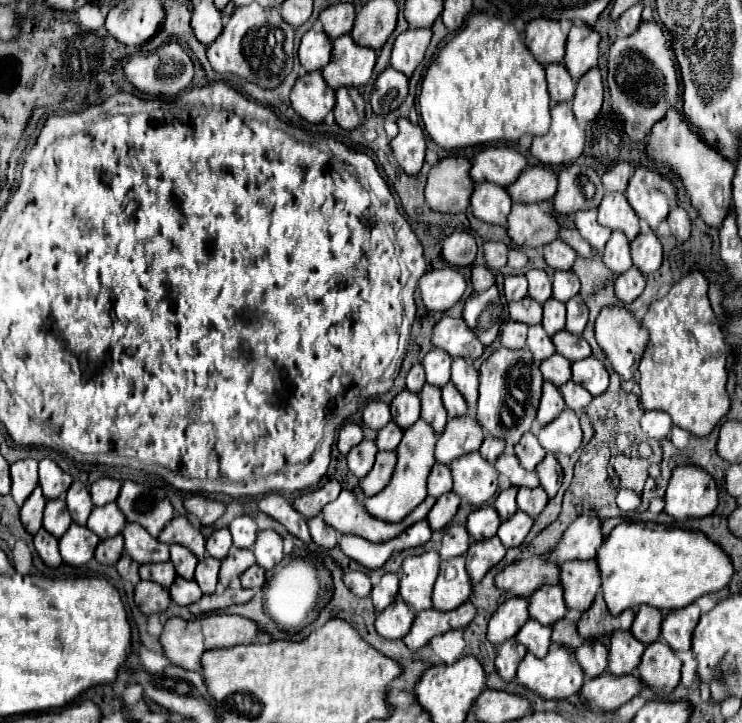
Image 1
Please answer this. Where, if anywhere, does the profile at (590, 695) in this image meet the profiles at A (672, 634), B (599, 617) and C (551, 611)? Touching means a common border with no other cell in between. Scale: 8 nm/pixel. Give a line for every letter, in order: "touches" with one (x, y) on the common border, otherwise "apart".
A: apart
B: apart
C: apart

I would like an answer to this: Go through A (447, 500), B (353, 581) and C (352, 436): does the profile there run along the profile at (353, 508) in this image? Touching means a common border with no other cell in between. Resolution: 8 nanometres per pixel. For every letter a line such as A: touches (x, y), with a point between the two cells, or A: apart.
A: touches (431, 508)
B: apart
C: apart

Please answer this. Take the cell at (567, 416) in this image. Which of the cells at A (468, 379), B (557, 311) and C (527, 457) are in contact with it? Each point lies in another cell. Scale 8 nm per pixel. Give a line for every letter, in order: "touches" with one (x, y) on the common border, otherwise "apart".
A: apart
B: apart
C: touches (541, 444)

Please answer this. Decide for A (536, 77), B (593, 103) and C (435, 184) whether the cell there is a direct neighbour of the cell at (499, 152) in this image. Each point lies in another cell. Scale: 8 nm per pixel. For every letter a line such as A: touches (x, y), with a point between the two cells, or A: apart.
A: touches (501, 142)
B: apart
C: touches (469, 173)

